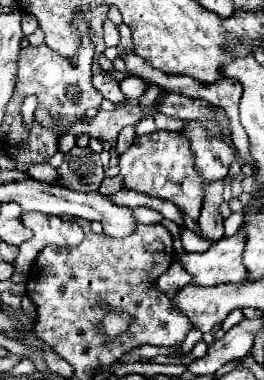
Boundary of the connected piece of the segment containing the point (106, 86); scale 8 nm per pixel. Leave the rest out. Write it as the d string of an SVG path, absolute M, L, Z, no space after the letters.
M106 72L96 74L96 76L92 78L92 82L94 82L94 88L96 88L106 100L110 100L110 102L114 102L114 104L120 104L120 102L126 98L126 96L122 94L118 82L116 82L110 74L106 74Z

